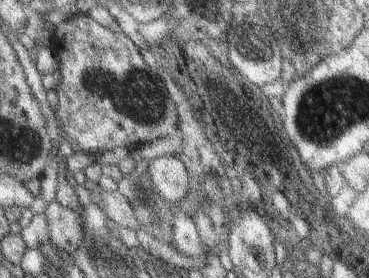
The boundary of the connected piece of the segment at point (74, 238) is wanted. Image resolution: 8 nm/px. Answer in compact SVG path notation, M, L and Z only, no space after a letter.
M55 200L48 203L42 213L45 215L45 221L47 221L47 242L59 250L63 249L67 253L73 253L83 239L81 215L75 210L59 205Z

